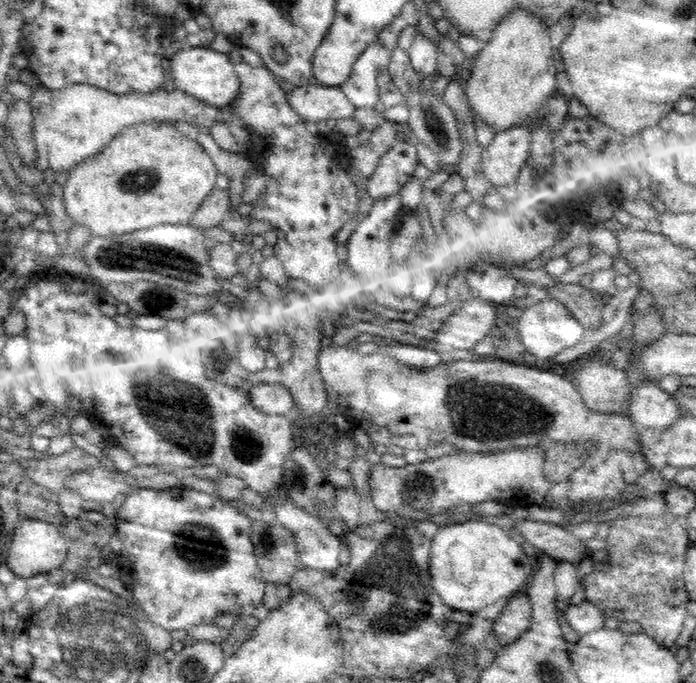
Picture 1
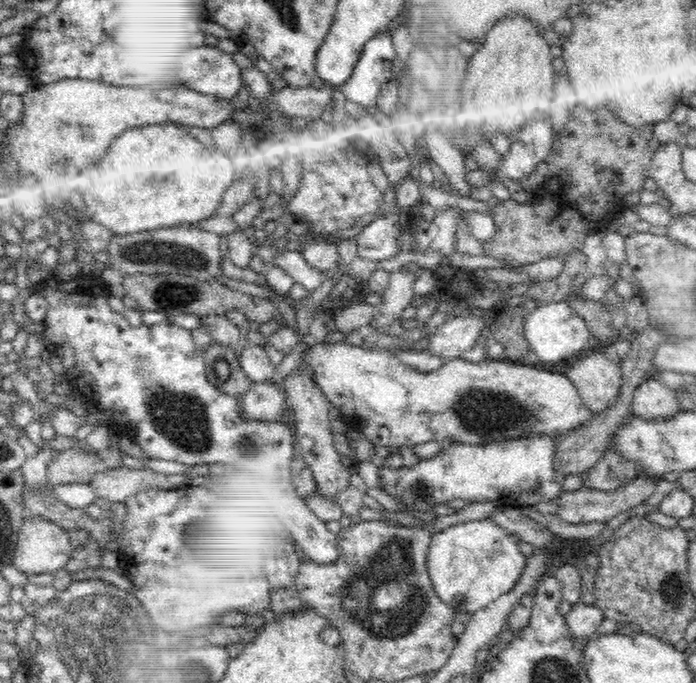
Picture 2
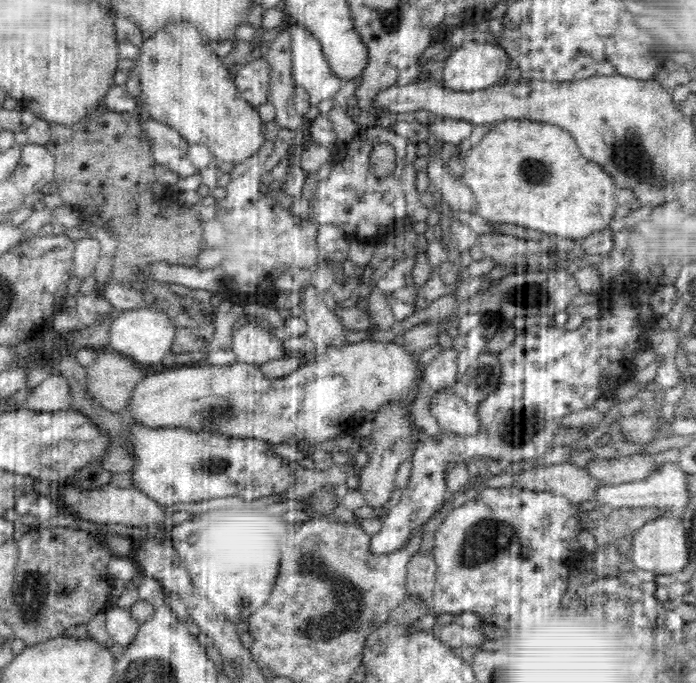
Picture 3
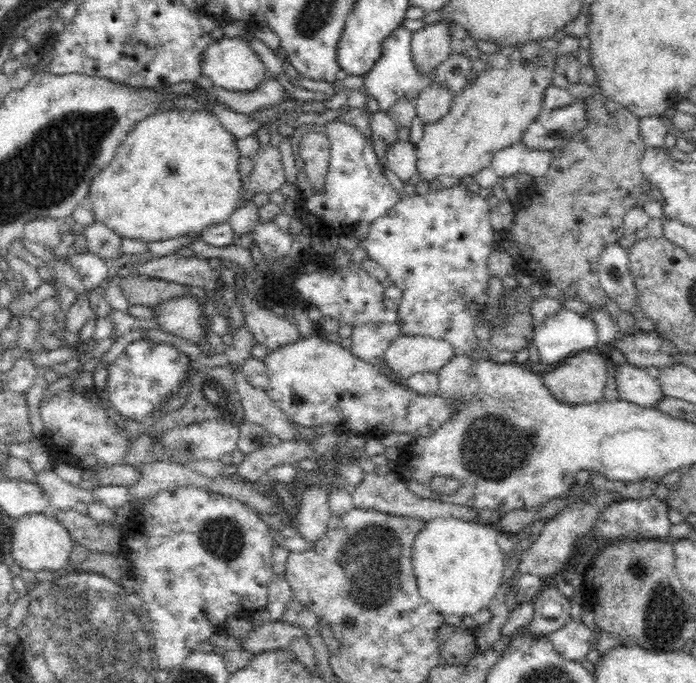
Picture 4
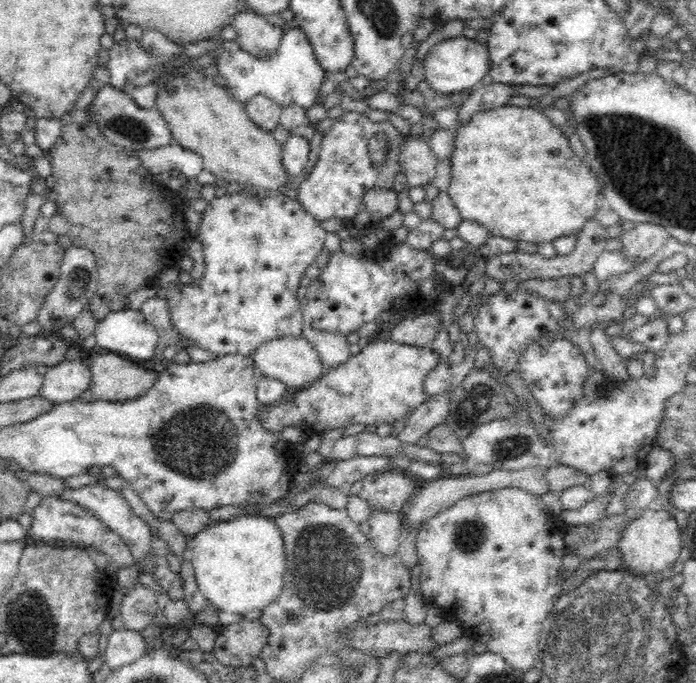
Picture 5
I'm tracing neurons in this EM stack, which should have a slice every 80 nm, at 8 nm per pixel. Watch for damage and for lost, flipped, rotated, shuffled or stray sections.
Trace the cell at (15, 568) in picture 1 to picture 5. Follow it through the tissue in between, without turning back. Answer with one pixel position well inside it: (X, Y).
(649, 544)

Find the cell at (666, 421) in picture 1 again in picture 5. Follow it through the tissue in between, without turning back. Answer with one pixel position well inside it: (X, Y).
(65, 381)

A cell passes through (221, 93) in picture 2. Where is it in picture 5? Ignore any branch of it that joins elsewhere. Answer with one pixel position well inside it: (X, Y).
(457, 63)

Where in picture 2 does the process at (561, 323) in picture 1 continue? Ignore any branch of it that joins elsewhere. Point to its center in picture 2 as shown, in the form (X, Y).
(553, 331)

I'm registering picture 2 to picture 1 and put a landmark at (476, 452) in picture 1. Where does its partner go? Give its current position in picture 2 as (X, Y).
(478, 452)

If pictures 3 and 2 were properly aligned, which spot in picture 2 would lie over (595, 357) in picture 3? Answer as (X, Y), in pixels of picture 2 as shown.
(108, 355)

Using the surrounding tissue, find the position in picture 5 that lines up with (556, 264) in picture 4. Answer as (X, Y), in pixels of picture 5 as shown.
(139, 264)

